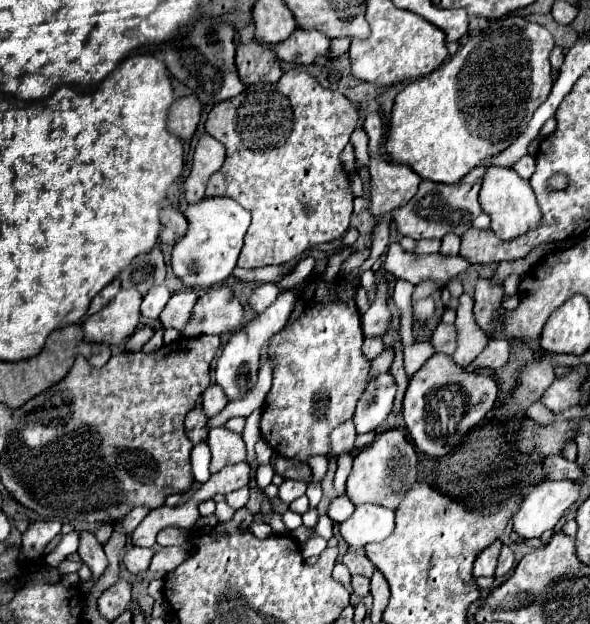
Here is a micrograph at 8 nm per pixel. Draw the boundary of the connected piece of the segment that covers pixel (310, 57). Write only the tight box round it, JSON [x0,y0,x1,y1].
[271,28,331,64]

